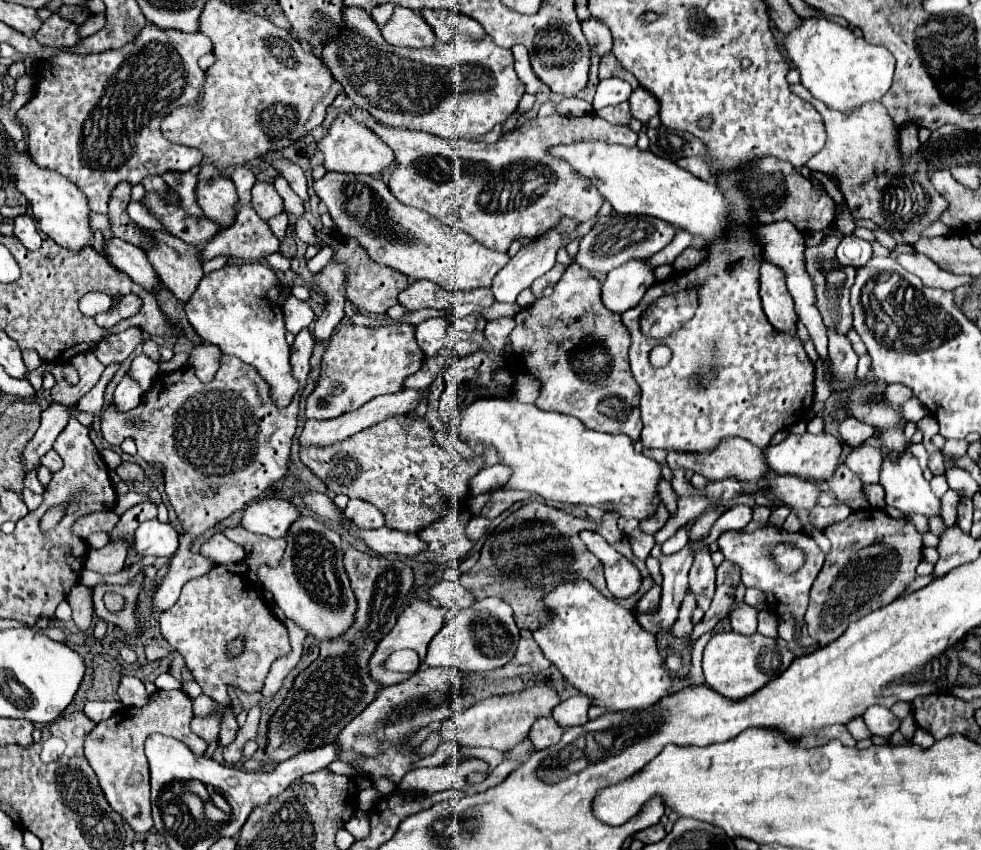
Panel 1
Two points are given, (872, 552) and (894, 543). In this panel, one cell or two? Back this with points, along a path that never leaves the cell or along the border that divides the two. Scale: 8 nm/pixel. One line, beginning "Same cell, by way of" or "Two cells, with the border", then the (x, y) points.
Same cell, by way of (883, 549)

